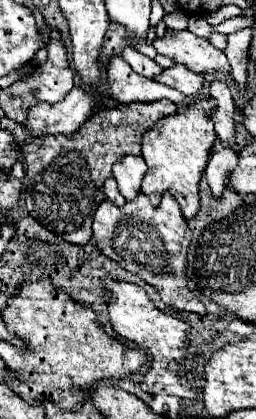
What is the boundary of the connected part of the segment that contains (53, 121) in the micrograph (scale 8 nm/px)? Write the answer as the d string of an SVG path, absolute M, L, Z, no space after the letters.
M73 87L67 93L67 97L55 105L39 103L37 107L31 107L25 127L31 131L31 135L45 135L45 133L71 135L93 113L97 95L99 91L87 91L83 87Z

